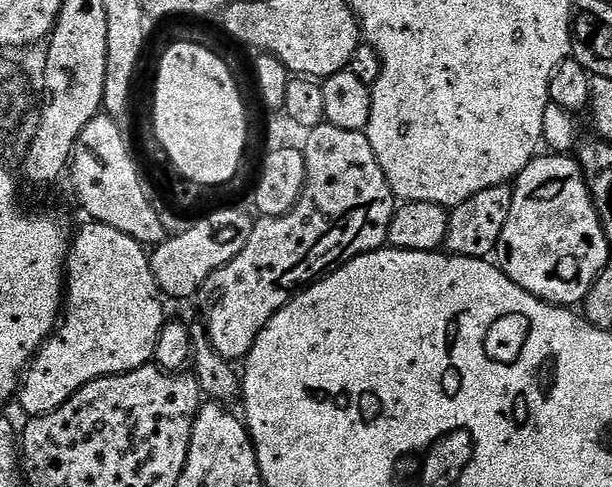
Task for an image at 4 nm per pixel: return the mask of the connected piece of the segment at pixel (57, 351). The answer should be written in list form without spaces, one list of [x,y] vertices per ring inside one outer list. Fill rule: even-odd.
[[[86,221],[86,224],[84,224],[78,232],[73,232],[70,253],[66,256],[64,310],[60,316],[60,322],[54,334],[51,335],[50,338],[42,344],[42,348],[34,354],[34,358],[30,360],[30,366],[26,368],[20,379],[16,399],[17,402],[22,402],[23,409],[28,413],[27,416],[47,415],[56,409],[60,409],[60,405],[64,405],[77,391],[84,389],[84,385],[88,385],[97,379],[103,379],[106,375],[123,375],[129,371],[135,371],[136,369],[147,366],[154,358],[154,350],[156,349],[156,341],[160,337],[160,329],[168,322],[166,307],[162,302],[164,302],[164,296],[160,288],[156,285],[156,277],[150,268],[150,256],[147,248],[132,237],[128,237],[128,233],[120,233],[120,229],[112,229],[103,223]]]

